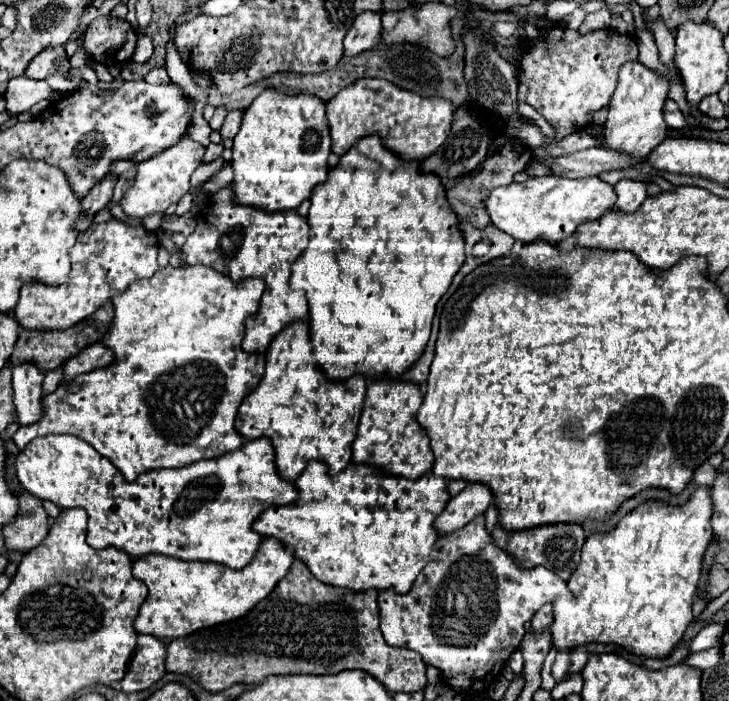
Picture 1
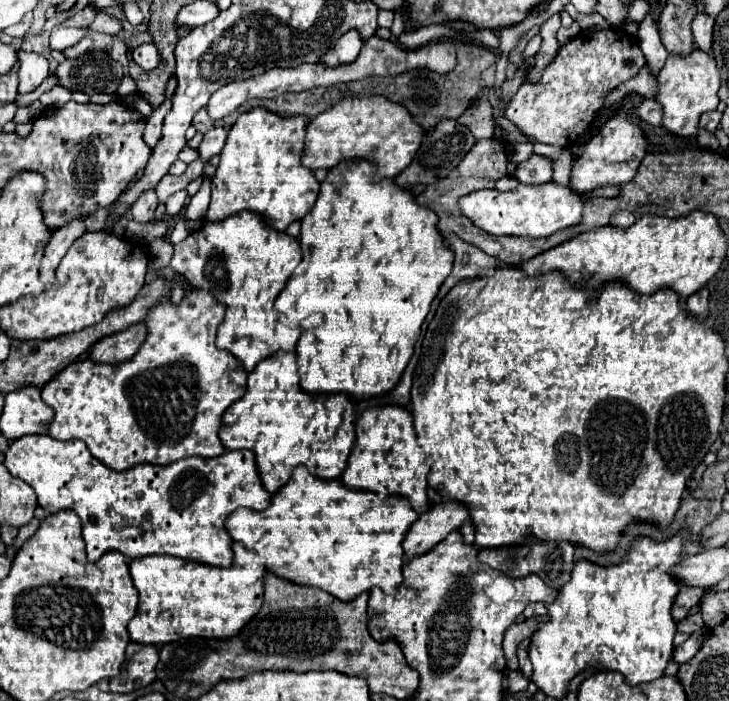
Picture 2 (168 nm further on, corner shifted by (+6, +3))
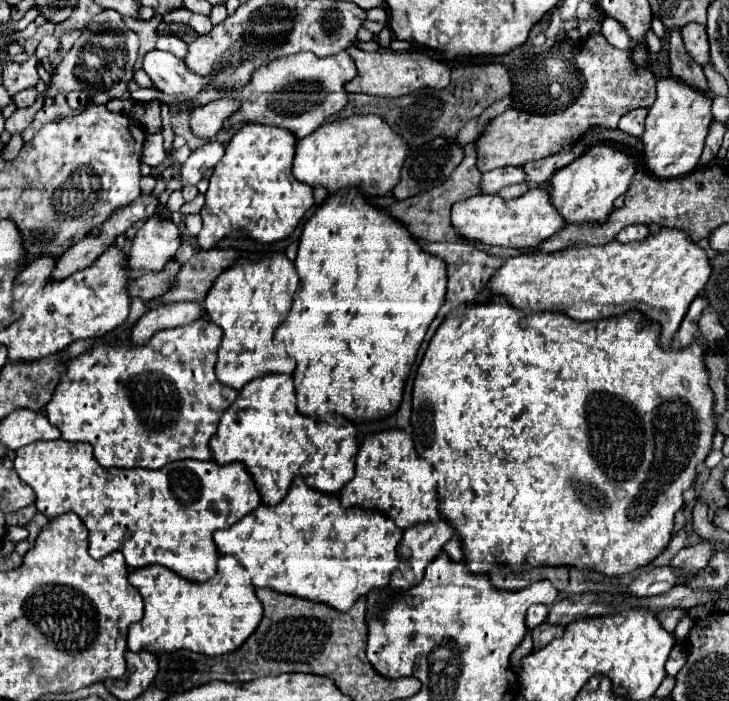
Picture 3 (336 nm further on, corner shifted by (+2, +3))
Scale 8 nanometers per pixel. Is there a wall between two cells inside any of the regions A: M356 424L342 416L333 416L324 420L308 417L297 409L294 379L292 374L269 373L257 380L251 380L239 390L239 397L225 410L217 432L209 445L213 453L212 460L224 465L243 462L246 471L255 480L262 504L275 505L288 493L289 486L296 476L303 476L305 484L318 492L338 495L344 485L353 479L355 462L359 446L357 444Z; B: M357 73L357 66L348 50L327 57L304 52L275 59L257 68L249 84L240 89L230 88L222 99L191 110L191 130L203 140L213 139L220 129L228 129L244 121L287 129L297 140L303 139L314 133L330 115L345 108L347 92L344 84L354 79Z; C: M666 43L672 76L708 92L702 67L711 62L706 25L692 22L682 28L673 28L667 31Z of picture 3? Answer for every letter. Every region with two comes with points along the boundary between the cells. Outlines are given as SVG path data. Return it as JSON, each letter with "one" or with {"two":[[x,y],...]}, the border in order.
{"A":"one","B":{"two":[[223,96],[235,99],[238,102],[238,107],[224,121],[223,127]]},"C":{"two":[[681,28],[681,39],[684,42],[684,47],[701,65]]}}

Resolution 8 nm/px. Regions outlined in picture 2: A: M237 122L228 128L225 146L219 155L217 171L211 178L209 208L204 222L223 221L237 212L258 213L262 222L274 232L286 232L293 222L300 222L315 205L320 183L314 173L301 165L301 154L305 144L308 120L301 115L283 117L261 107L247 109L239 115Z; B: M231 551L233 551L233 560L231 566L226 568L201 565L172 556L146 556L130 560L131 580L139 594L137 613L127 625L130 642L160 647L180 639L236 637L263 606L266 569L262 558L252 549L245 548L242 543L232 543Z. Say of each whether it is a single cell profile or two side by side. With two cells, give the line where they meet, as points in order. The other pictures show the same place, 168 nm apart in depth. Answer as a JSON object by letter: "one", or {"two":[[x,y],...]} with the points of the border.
{"A":"one","B":"one"}

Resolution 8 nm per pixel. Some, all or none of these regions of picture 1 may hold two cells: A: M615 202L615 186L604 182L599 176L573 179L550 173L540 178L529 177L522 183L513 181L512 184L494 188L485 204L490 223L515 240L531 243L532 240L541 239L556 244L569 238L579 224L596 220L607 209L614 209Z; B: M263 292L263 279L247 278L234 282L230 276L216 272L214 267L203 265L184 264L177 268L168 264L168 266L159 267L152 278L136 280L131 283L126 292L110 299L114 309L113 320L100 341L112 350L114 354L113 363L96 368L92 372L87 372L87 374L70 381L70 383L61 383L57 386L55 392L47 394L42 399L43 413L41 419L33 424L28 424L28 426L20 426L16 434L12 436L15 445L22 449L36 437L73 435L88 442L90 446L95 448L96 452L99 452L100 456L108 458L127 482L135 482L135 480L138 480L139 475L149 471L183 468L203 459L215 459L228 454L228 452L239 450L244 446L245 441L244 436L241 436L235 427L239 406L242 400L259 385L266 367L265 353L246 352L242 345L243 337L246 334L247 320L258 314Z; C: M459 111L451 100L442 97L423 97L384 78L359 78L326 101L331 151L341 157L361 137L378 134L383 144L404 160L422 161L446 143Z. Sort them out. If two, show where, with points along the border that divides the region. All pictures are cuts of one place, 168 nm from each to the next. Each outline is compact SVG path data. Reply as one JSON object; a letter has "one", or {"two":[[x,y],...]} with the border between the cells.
{"A":"one","B":"one","C":"one"}

